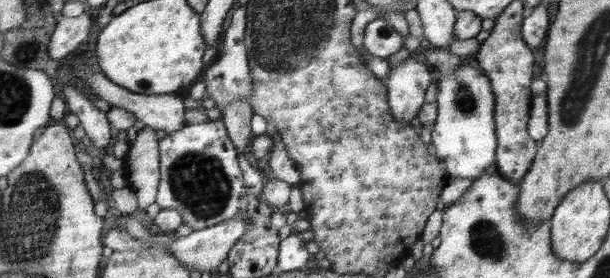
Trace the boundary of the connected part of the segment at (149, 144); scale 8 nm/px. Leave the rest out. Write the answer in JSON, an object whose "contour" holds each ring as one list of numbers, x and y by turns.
{"contour":[[145,126,129,146,123,160,125,179,128,187,133,190,137,207,146,209,155,202,160,182,160,153,158,138,153,128]]}

